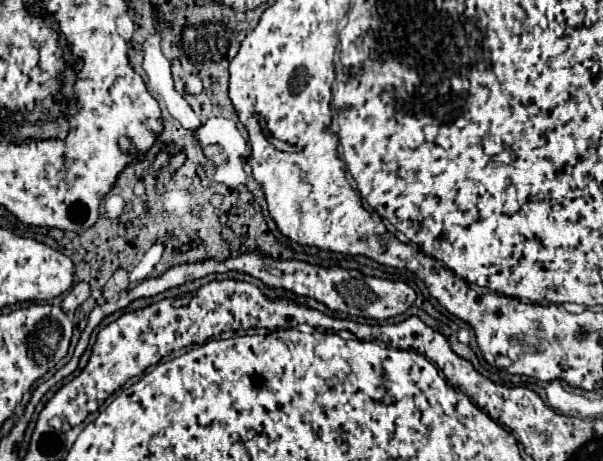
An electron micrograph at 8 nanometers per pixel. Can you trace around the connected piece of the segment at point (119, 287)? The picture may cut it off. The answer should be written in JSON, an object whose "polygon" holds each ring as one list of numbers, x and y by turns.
{"polygon":[[118,268,112,276,114,284,116,284,116,292,124,292,130,284,129,273,124,268]]}

